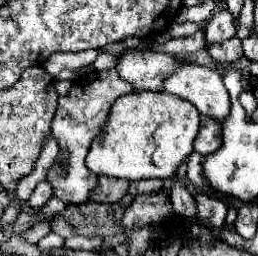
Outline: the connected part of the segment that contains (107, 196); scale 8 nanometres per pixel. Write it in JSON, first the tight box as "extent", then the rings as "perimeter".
{"extent":[92,176,130,204],"perimeter":[[[100,176],[98,178],[98,186],[96,186],[94,194],[92,194],[92,200],[106,202],[106,204],[116,204],[128,192],[128,186],[130,186],[128,180]]]}

